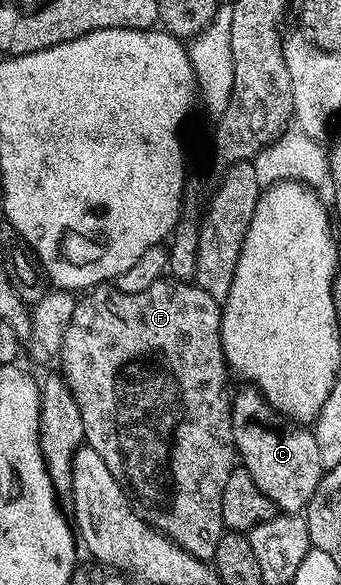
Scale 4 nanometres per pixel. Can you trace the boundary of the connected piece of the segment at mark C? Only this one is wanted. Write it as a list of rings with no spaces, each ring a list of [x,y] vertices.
[[[243,387],[239,394],[234,394],[231,426],[235,452],[241,458],[242,468],[253,475],[253,483],[273,499],[280,514],[302,514],[325,472],[314,432],[307,427],[293,427],[292,422],[274,409],[254,387]]]

